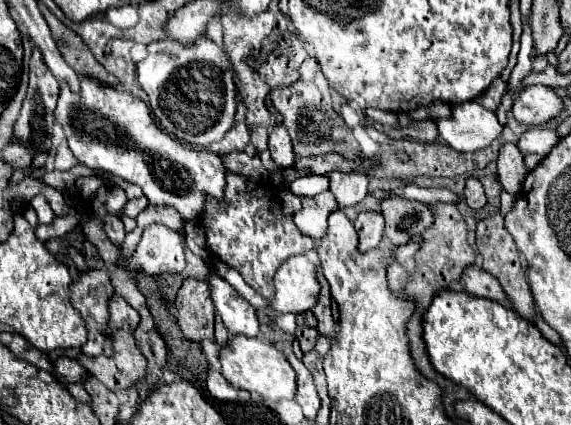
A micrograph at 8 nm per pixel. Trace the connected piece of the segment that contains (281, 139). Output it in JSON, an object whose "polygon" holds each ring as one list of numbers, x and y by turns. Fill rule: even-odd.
{"polygon":[[280,126,280,128,274,128,270,132,270,138,268,138,268,150,272,154,272,160,276,162,276,166,280,170,288,170,290,166,294,166,294,152,292,152,292,144,290,144,290,136,286,134,286,130]]}

